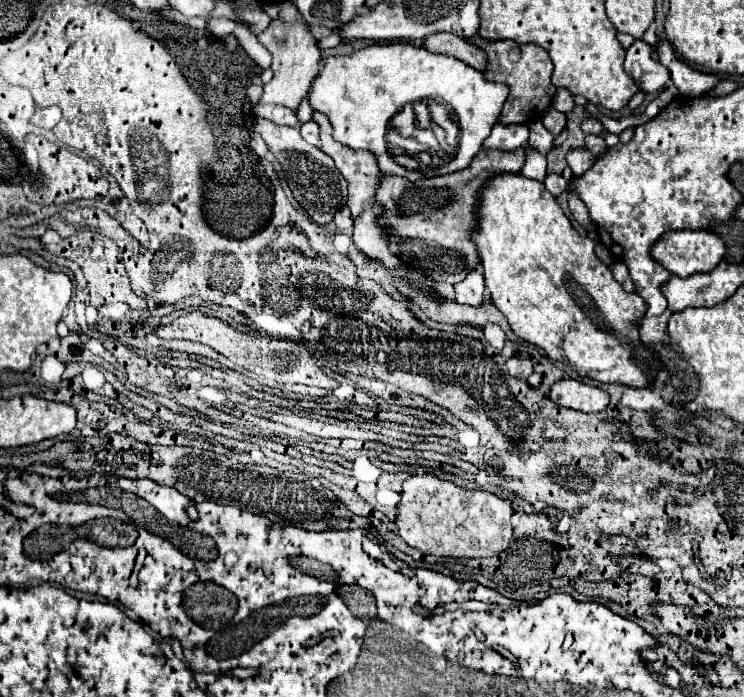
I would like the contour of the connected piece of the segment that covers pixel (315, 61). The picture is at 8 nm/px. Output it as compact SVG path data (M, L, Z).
M283 2L281 4L281 16L269 24L267 30L257 34L257 40L273 54L273 80L263 86L263 96L259 102L273 102L273 104L283 104L291 110L295 110L301 102L301 98L307 94L313 78L319 72L319 60L321 52L317 46L317 40L313 38L309 26L305 20L301 20L301 14L297 12L293 2Z

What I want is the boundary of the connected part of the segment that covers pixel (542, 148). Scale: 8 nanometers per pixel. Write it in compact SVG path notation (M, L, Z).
M540 119L529 122L528 126L530 128L528 142L534 146L535 150L541 152L543 156L547 156L547 154L553 150L553 140L555 140L555 136L543 126Z

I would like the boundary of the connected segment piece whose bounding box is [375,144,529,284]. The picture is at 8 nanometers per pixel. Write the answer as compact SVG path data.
M523 144L513 152L481 150L469 168L445 176L421 178L417 182L381 174L375 200L383 212L377 218L377 226L381 230L389 230L389 248L397 252L397 258L401 258L403 264L425 272L433 280L449 284L461 282L475 266L481 264L475 244L469 238L473 230L473 206L477 192L483 182L497 172L519 172L527 146L529 144Z

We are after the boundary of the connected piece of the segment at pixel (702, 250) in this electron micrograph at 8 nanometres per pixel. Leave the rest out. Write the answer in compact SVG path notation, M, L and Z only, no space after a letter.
M673 230L661 236L661 240L651 248L651 256L663 264L671 274L687 278L697 272L711 272L725 258L727 244L709 230Z

